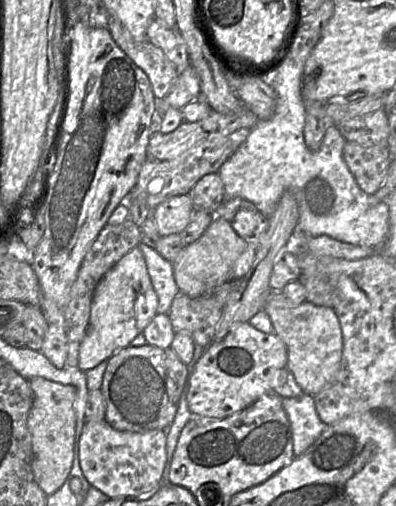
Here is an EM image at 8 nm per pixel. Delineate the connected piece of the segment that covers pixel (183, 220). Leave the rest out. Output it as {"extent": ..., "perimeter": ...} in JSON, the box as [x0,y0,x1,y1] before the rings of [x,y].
{"extent":[151,194,193,236],"perimeter":[[[188,194],[173,196],[160,203],[151,214],[160,236],[180,234],[188,225],[193,209]]]}

